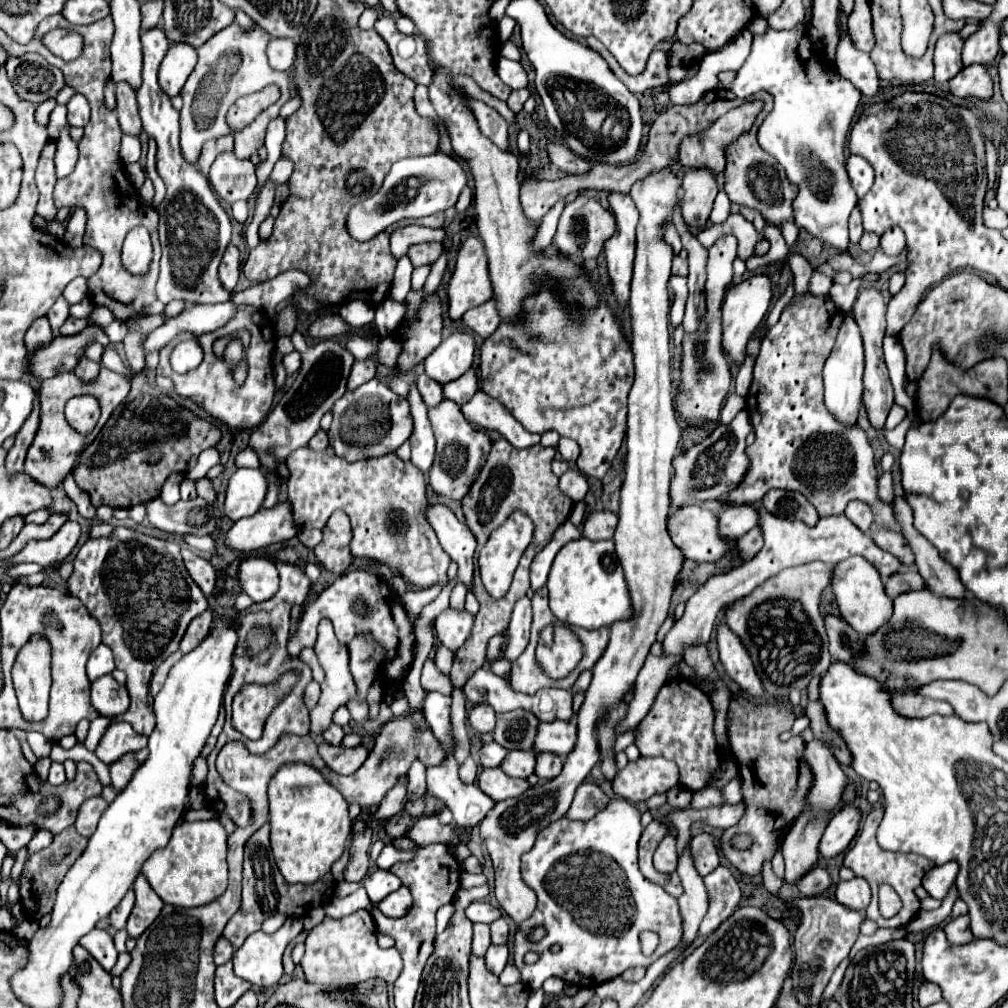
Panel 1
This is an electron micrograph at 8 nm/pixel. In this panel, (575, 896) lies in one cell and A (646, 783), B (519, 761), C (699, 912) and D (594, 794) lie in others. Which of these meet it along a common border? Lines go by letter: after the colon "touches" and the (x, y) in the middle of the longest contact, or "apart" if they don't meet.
A: touches (626, 800)
B: apart
C: touches (681, 919)
D: touches (588, 819)

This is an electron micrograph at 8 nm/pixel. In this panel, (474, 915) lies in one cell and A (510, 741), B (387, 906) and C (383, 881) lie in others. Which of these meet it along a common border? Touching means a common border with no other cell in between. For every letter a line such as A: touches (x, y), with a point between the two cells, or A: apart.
A: apart
B: apart
C: apart

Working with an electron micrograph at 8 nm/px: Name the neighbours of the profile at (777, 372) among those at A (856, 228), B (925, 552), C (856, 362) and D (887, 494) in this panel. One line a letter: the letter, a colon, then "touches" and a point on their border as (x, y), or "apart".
A: apart
B: touches (897, 518)
C: touches (823, 380)
D: touches (878, 491)

